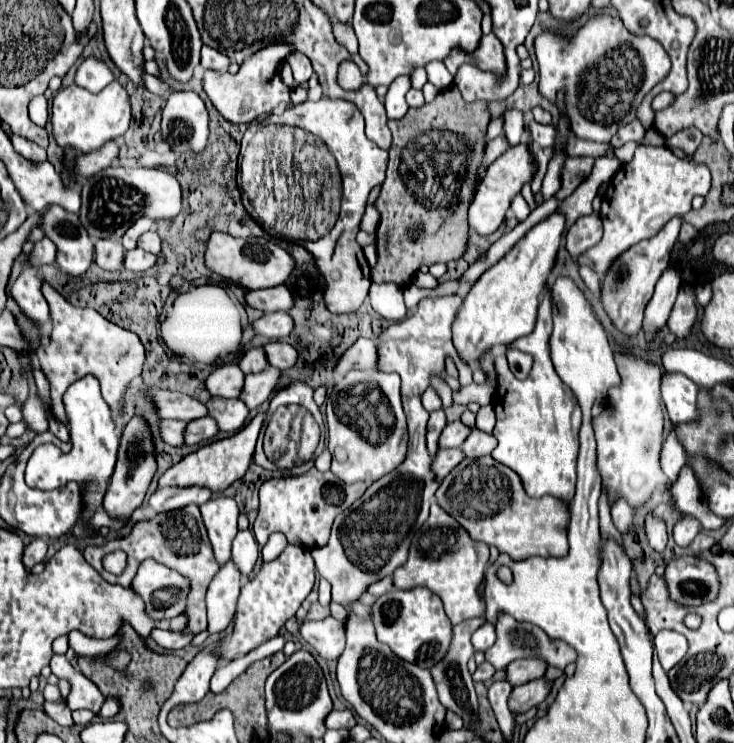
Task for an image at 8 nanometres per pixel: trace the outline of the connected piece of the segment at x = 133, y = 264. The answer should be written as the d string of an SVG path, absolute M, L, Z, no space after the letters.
M135 249L135 251L127 251L125 253L125 269L129 271L147 271L157 263L157 255L147 253L143 249Z

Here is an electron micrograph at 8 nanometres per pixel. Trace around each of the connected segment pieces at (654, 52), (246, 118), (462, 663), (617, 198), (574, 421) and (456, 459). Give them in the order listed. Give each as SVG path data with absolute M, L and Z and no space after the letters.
M607 13L595 15L573 39L561 39L541 33L535 39L539 61L539 91L555 101L559 89L565 89L567 115L571 129L579 139L609 143L617 129L635 119L637 103L659 83L671 67L663 47L651 37L631 35L621 19Z
M271 45L271 47L257 51L249 59L245 59L237 75L232 75L227 71L206 70L203 79L205 93L209 95L211 103L217 107L217 111L227 121L251 123L259 115L271 113L281 103L291 103L291 99L289 99L291 89L283 83L283 79L279 77L279 71L277 71L281 61L289 53L291 53L291 47L287 47L287 45Z
M477 617L477 619L467 619L467 621L459 623L459 625L455 625L453 627L453 641L451 641L449 653L431 669L431 675L433 675L437 693L439 693L439 701L447 709L459 713L463 717L465 727L469 727L469 725L473 725L477 721L477 695L475 695L475 687L473 687L473 681L471 681L471 673L467 671L467 661L475 653L475 649L471 645L471 635L483 623L485 623L485 617Z
M639 145L633 159L629 163L623 163L619 167L619 171L615 173L615 177L609 181L609 187L603 195L603 205L601 205L601 219L603 219L603 239L587 249L583 255L579 255L579 265L587 265L591 267L599 277L603 277L607 273L607 267L611 267L611 263L629 247L633 247L635 243L639 243L645 237L653 237L671 217L675 215L685 215L691 209L691 199L695 195L707 195L711 187L711 173L707 171L707 167L703 167L703 163L695 163L695 159L681 159L677 155L673 155L667 147L647 147L647 145Z
M547 281L547 291L539 303L537 325L535 329L513 341L511 345L533 357L533 369L527 379L519 381L507 367L505 353L495 357L497 371L497 389L493 395L493 409L497 413L497 425L493 435L499 445L491 453L495 461L511 467L523 481L527 495L543 497L553 495L563 501L571 501L575 495L577 481L577 455L579 455L579 429L581 429L581 407L571 395L571 389L559 379L549 359L549 335L553 329L551 321L551 287L553 281Z
M439 449L435 459L433 459L433 471L437 475L437 479L443 479L453 467L457 467L463 459L463 451L461 449Z

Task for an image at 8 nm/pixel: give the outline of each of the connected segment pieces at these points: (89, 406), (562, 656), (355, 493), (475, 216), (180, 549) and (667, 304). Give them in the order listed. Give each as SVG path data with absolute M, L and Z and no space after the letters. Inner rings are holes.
M85 375L77 379L63 395L65 411L69 417L69 431L73 449L69 453L61 453L57 447L43 447L39 445L25 471L25 481L33 489L57 489L71 481L79 483L83 491L83 511L79 525L87 529L87 521L95 515L95 511L103 505L103 495L107 491L107 479L111 479L115 467L115 455L119 447L119 439L115 435L115 425L111 419L111 411L99 393L99 381L93 375Z
M499 615L499 621L495 625L497 629L497 641L493 647L485 651L485 659L495 667L495 669L505 669L511 661L523 659L523 657L543 657L549 665L565 669L569 663L575 663L577 653L563 641L553 641L549 639L539 627L529 625L529 623L517 623L509 615Z
M311 469L299 477L291 477L291 475L273 477L259 487L261 507L259 507L259 515L253 523L255 539L259 545L265 545L269 535L279 531L279 533L287 535L289 543L295 543L309 551L315 547L323 547L323 545L327 545L333 519L339 513L343 513L347 507L351 507L365 493L367 487L369 485L365 485L363 481L345 485L331 471L321 473L317 469Z
M519 143L511 149L507 149L501 157L497 157L489 165L489 169L483 177L483 183L479 185L479 189L475 193L475 199L469 207L469 225L471 225L471 229L475 229L479 235L495 233L501 227L501 223L505 221L505 213L507 213L513 197L517 193L521 193L523 185L533 181L535 173L537 173L537 159L533 157L527 143Z
M187 505L179 511L169 511L169 513L159 513L155 515L153 519L149 521L139 521L135 523L131 535L127 535L125 539L113 539L113 541L107 541L105 545L101 547L87 547L85 549L85 559L87 563L109 583L119 583L121 587L129 587L135 573L137 573L137 567L141 565L141 561L153 557L155 561L179 571L181 575L189 577L191 579L191 593L189 593L189 599L187 599L187 609L185 613L189 615L189 623L187 623L187 629L183 633L199 633L199 631L205 631L207 629L207 607L205 607L205 593L207 593L207 587L213 579L213 575L219 571L219 563L215 563L215 555L211 551L211 543L209 543L209 537L207 537L207 529L203 525L203 519L201 519L201 513L199 513L199 507L197 505ZM111 551L125 551L127 553L127 567L121 575L111 575L105 571L103 567L103 557Z
M667 267L667 271L663 271L659 283L655 285L655 293L645 309L645 319L643 319L643 329L647 335L647 341L657 337L657 331L665 327L667 317L671 313L671 307L675 303L677 291L681 285L681 275L677 267Z

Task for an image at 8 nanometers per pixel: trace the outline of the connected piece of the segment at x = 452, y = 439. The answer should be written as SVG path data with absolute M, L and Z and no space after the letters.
M461 419L448 422L441 433L439 447L461 447L467 439L467 433L471 433L471 427L465 425Z

